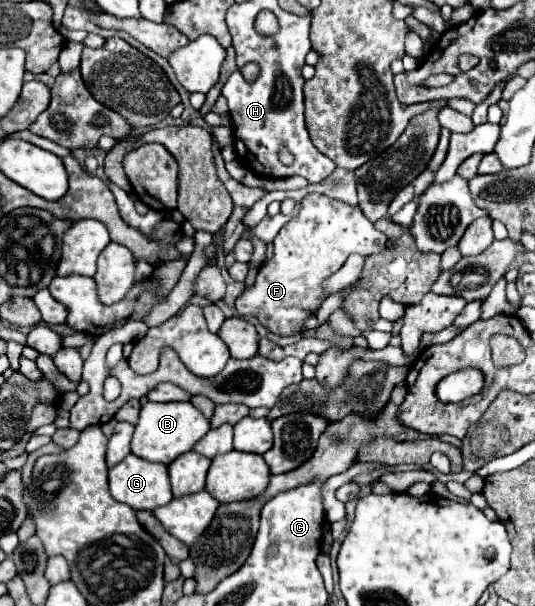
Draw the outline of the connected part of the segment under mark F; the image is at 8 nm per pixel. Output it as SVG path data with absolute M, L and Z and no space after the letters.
M318 193L306 195L300 205L302 205L300 213L292 221L288 221L276 235L274 257L260 267L256 283L250 289L246 289L236 301L236 309L240 315L254 315L266 329L282 337L302 333L304 319L308 319L310 315L316 315L316 311L324 301L322 281L332 273L336 273L344 265L348 255L358 253L366 257L368 255L366 249L376 249L376 253L380 253L386 245L386 235L374 229L372 221L368 221L368 217L362 213L360 207L352 207L348 203L342 203L338 199L330 199Z

